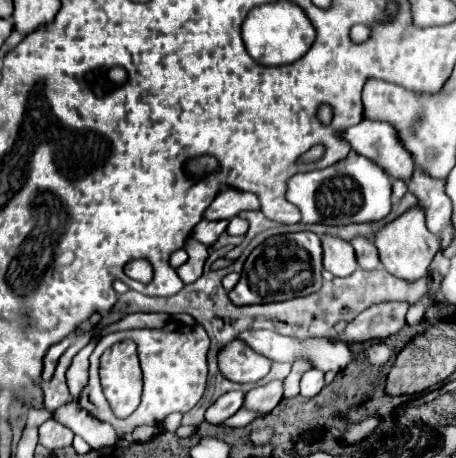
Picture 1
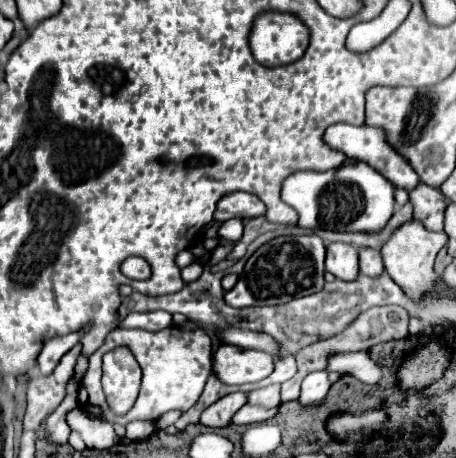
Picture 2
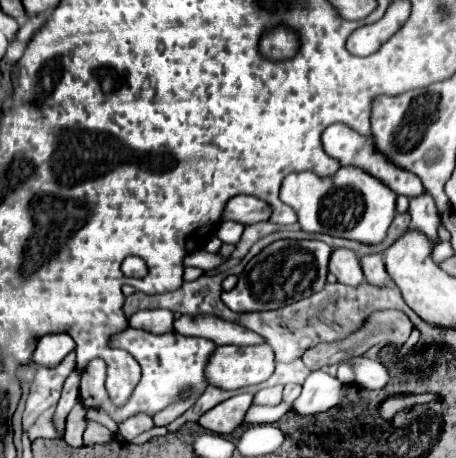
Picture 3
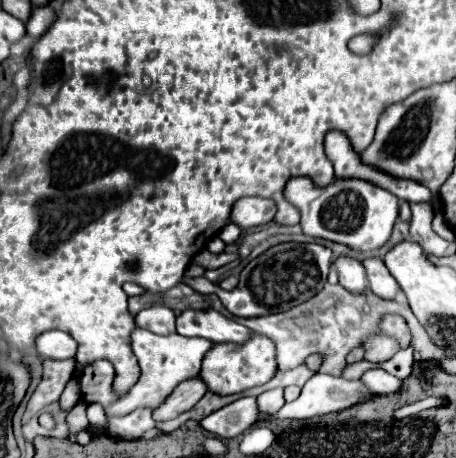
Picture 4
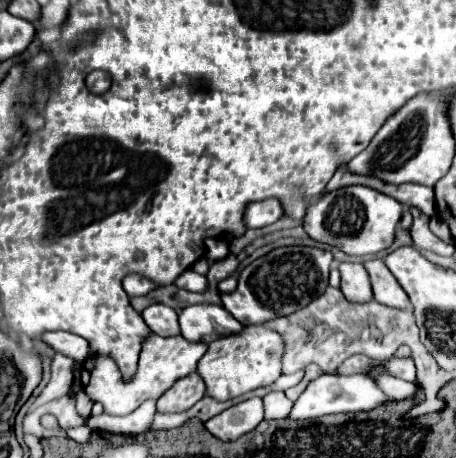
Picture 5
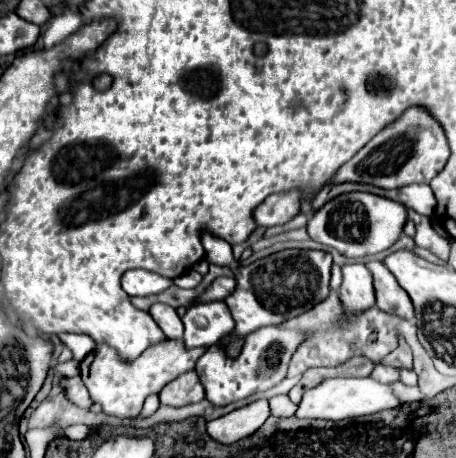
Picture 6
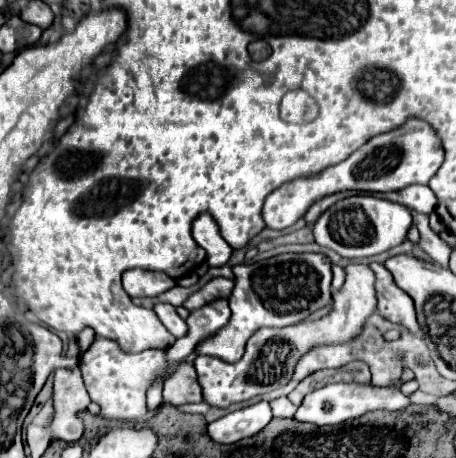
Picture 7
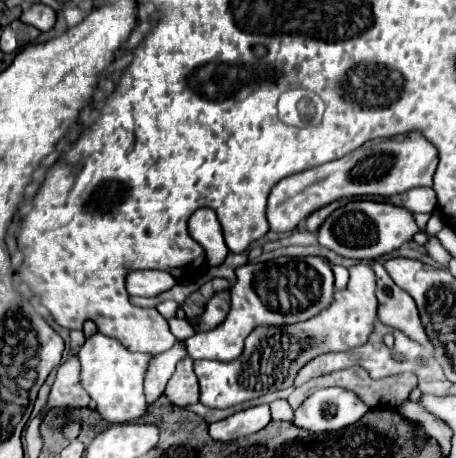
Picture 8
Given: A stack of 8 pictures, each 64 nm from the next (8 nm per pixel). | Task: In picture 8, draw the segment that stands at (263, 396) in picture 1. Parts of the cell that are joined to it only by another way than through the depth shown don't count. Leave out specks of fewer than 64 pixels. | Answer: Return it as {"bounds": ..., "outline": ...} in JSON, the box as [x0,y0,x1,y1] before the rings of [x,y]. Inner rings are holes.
{"bounds":[270,400,294,420],"outline":[[[288,400],[270,402],[270,410],[272,410],[272,420],[292,420],[294,416],[294,410],[288,404]]]}

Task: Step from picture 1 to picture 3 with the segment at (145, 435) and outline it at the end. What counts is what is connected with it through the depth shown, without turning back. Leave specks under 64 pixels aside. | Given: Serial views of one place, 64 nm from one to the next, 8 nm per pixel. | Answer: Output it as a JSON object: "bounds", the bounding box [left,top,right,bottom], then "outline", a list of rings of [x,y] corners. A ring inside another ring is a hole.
{"bounds":[120,414,154,442],"outline":[[[144,414],[132,416],[132,418],[128,418],[128,420],[124,420],[124,422],[120,424],[120,438],[122,438],[124,442],[130,442],[130,440],[134,440],[138,434],[148,432],[150,428],[154,428],[154,422],[152,422],[150,416],[144,416]]]}

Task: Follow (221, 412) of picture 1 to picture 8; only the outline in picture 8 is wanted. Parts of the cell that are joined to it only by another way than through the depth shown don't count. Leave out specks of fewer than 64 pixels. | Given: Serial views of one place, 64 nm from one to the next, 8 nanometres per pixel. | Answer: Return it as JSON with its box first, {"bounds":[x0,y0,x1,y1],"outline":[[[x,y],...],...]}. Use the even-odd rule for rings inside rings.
{"bounds":[210,404,270,442],"outline":[[[260,404],[210,424],[210,436],[218,442],[232,442],[236,438],[250,436],[262,430],[268,422],[270,422],[270,408],[268,404]]]}

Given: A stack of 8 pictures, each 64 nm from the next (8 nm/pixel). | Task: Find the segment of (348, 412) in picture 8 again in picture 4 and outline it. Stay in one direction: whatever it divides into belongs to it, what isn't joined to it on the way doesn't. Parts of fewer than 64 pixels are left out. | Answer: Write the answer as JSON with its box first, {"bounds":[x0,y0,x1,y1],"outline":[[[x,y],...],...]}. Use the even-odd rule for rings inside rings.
{"bounds":[276,372,374,418],"outline":[[[316,372],[304,384],[302,394],[276,412],[276,418],[312,418],[318,414],[344,410],[372,396],[374,392],[360,384],[360,380],[344,380]]]}

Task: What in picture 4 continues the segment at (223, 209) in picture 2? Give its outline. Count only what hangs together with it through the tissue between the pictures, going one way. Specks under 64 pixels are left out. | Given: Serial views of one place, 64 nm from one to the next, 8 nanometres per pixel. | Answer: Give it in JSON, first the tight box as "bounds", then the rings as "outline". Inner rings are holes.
{"bounds":[232,198,276,228],"outline":[[[240,198],[232,208],[232,222],[240,228],[254,228],[272,222],[276,214],[276,204],[264,198]]]}

